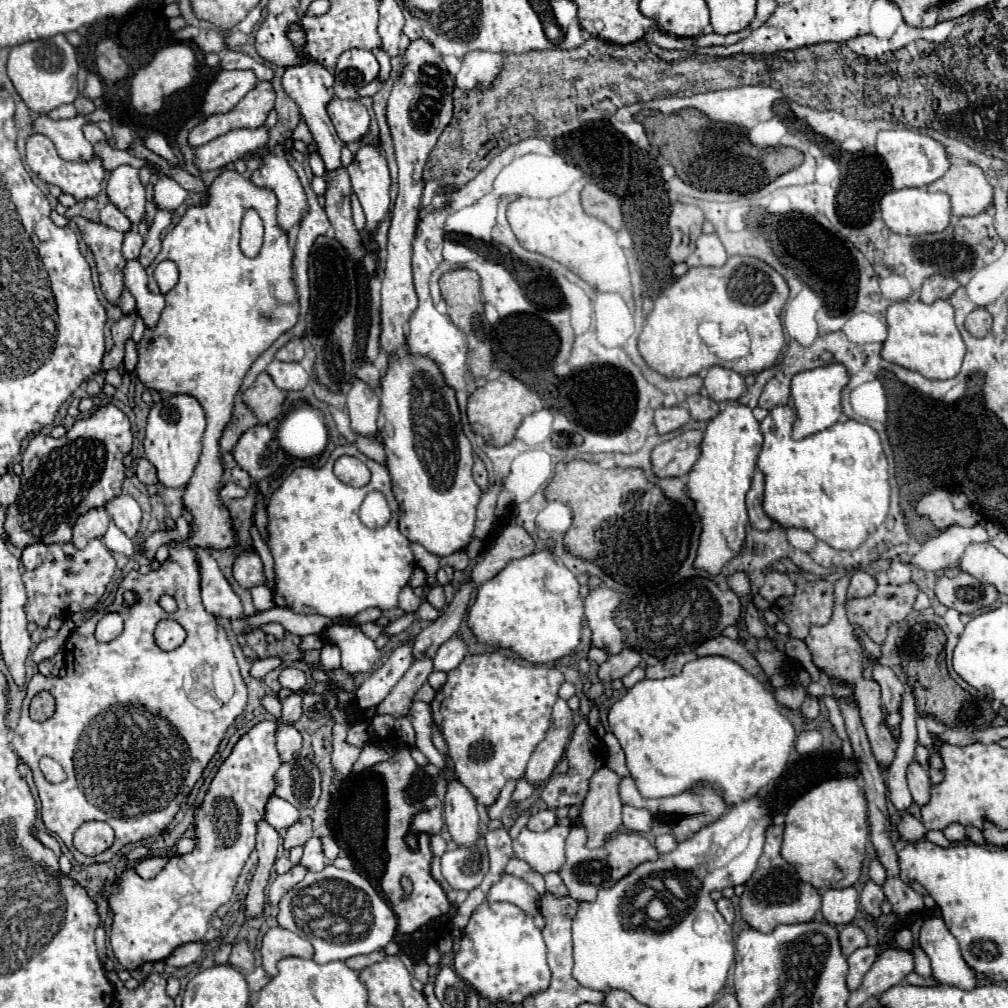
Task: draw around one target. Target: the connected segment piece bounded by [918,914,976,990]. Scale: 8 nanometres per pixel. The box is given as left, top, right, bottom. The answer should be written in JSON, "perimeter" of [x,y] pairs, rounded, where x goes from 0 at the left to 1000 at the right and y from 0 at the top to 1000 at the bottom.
{"perimeter":[[[917,909],[911,937],[925,952],[925,966],[933,976],[954,982],[964,982],[968,978],[968,966],[954,952],[950,933],[942,927],[933,909]]]}

